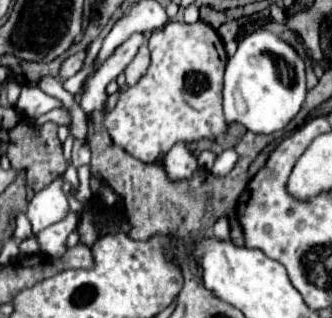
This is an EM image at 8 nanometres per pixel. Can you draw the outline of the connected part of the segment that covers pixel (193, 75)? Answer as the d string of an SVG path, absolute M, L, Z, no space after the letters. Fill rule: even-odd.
M171 21L149 37L149 49L151 49L149 71L141 77L137 85L123 89L119 93L117 105L105 115L105 127L113 143L117 143L129 155L133 155L143 163L153 163L159 153L167 153L177 141L191 143L205 137L215 139L223 135L227 129L227 121L221 109L221 89L227 55L223 49L223 39L217 35L217 31L203 21L197 21L193 25Z

